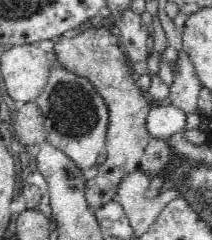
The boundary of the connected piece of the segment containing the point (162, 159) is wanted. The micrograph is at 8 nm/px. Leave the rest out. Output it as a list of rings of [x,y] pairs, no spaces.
[[[86,28],[73,34],[62,36],[53,44],[53,52],[62,66],[76,75],[82,76],[98,91],[106,101],[109,110],[109,125],[105,140],[106,159],[98,166],[96,176],[84,184],[84,199],[88,207],[94,209],[114,200],[118,184],[126,173],[141,170],[154,177],[170,164],[172,155],[166,139],[157,139],[148,133],[146,118],[151,109],[142,90],[136,86],[130,73],[130,63],[120,49],[118,38],[106,28]]]

